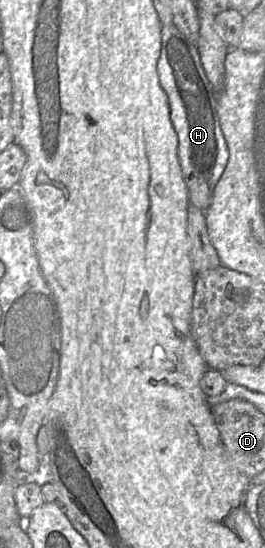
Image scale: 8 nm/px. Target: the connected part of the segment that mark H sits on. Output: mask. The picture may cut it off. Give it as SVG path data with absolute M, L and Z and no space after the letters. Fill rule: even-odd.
M174 24L162 25L157 71L168 97L170 119L178 135L178 158L188 187L189 202L205 212L228 162L229 151L217 113L215 93L196 45Z

